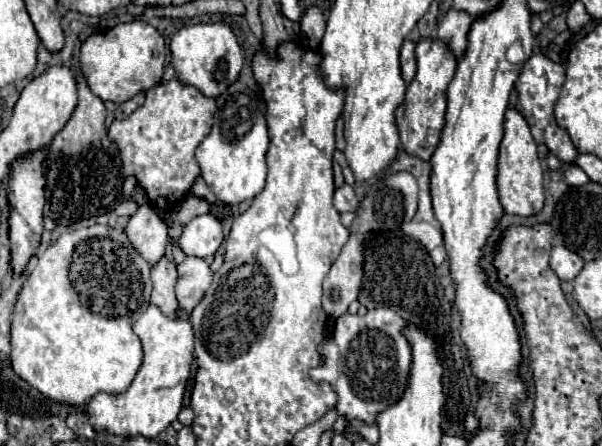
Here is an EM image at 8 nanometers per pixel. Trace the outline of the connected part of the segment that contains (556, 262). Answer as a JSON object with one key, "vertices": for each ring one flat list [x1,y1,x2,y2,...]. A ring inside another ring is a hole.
{"vertices":[[559,245,559,247,553,247,553,253,551,253,551,269,557,273,557,277,561,281,571,281,573,277,577,277,577,273,583,269,583,259,569,251,567,247]]}

